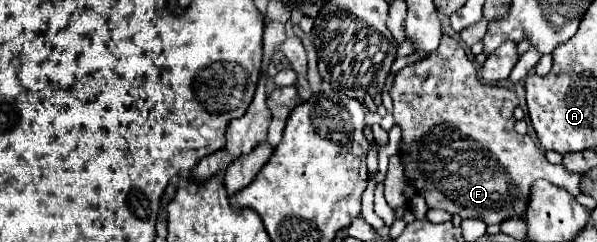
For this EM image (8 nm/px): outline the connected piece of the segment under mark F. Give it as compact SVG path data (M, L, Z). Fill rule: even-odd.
M443 37L437 51L429 59L407 65L401 69L389 91L393 99L393 117L401 127L401 157L405 175L411 187L425 199L429 209L443 209L465 217L479 217L487 225L501 223L507 217L525 215L529 201L529 187L535 179L547 179L557 187L567 189L571 195L579 195L581 175L565 171L563 165L553 165L545 159L545 153L533 143L529 135L519 135L513 125L513 109L517 107L517 95L505 87L481 83L475 77L475 65L465 55L465 49L451 37Z

